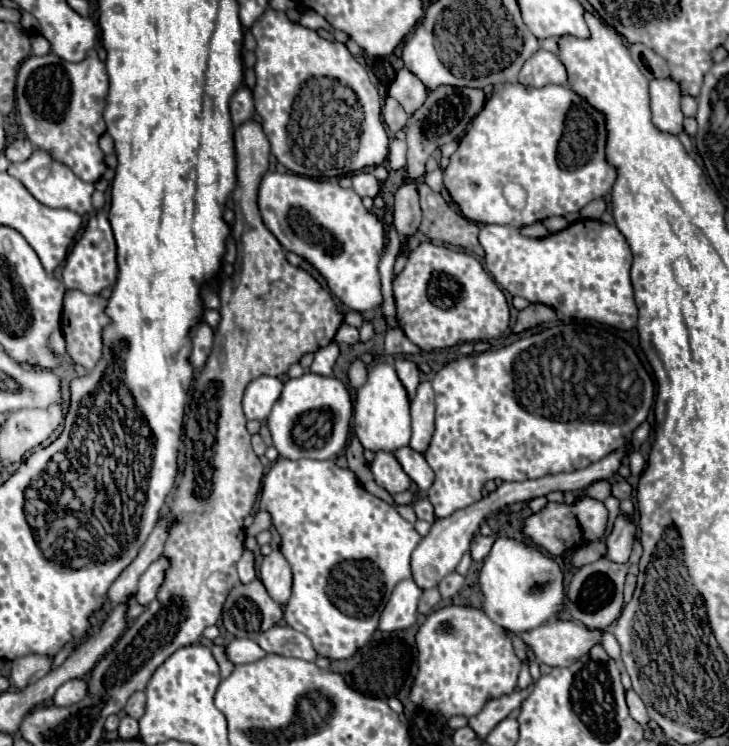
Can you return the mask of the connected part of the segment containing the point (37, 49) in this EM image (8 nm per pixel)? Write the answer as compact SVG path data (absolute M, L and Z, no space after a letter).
M42 34L32 36L30 42L32 42L32 54L34 54L34 56L44 56L44 54L50 52L50 42L48 42Z

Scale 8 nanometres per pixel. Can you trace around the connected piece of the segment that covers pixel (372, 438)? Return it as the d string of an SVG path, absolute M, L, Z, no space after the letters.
M378 362L368 370L366 384L356 390L354 432L362 446L372 452L376 450L392 452L410 442L410 398L394 366Z

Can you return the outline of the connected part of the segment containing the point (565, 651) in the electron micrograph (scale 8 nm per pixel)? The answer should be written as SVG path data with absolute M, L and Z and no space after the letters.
M554 620L522 632L522 640L538 662L548 666L570 666L576 658L586 654L594 642L600 642L600 632L590 632L582 624L570 620Z

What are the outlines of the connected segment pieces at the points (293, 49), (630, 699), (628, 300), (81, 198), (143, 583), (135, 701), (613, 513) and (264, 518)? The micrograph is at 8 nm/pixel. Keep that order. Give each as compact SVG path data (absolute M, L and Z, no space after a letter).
M268 8L266 14L262 14L262 18L252 26L252 34L258 44L254 66L258 78L254 104L270 140L272 154L282 166L294 174L324 180L342 178L344 174L378 166L386 160L390 140L382 124L378 89L370 82L365 65L354 58L344 44L328 42L314 30L290 22L284 12L272 8Z
M628 690L628 692L626 692L626 702L628 702L628 708L630 708L630 716L632 716L644 730L648 730L650 716L648 716L648 712L646 712L644 702L638 698L638 694L636 694L634 690Z
M578 220L558 234L550 234L546 238L526 238L514 226L486 224L480 228L478 240L486 252L484 262L488 272L512 296L520 294L528 302L542 302L568 318L596 320L620 330L630 330L636 326L636 302L630 284L632 250L616 226L600 220Z
M36 150L32 154L32 158L28 158L22 164L10 164L8 174L18 178L38 202L42 202L42 204L46 204L50 208L68 208L68 210L74 210L74 212L78 212L82 216L94 212L94 206L92 206L94 184L82 182L70 168L54 162L44 150Z
M158 558L156 562L150 564L150 568L140 576L140 582L138 582L138 590L136 590L136 596L134 600L140 604L140 606L148 606L154 598L156 598L156 592L164 580L164 572L166 572L166 560L164 558Z
M134 692L130 698L128 698L128 704L126 704L126 714L132 716L132 718L140 718L144 714L144 706L146 706L146 694L144 692Z
M608 496L606 500L604 500L604 506L606 506L606 510L608 510L608 524L606 524L606 536L612 532L612 528L614 528L614 520L618 518L618 500L614 498L614 496Z
M258 510L256 516L254 516L254 524L248 528L248 534L250 534L250 536L256 536L256 534L260 534L262 530L268 530L270 526L272 526L272 516L270 516L270 512Z

